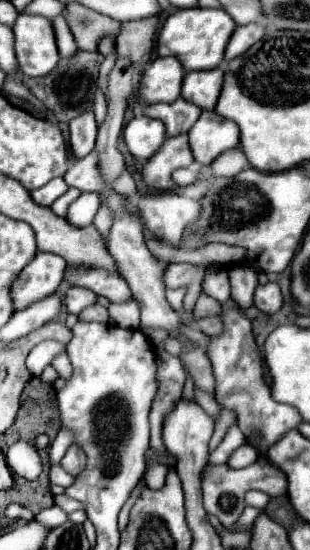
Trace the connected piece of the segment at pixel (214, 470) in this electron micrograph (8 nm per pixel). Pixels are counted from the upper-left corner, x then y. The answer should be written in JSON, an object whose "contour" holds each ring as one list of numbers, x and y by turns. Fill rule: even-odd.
{"contour":[[268,461,252,463,246,469,232,469,228,465,212,465,212,463,206,465,204,477,202,477,204,509,210,515,216,515,222,525,234,525,240,519,240,515,246,507,244,495,248,493,248,489,258,489,268,495,282,495,282,493,286,493,286,475,282,471,278,471,278,467,270,465]]}

